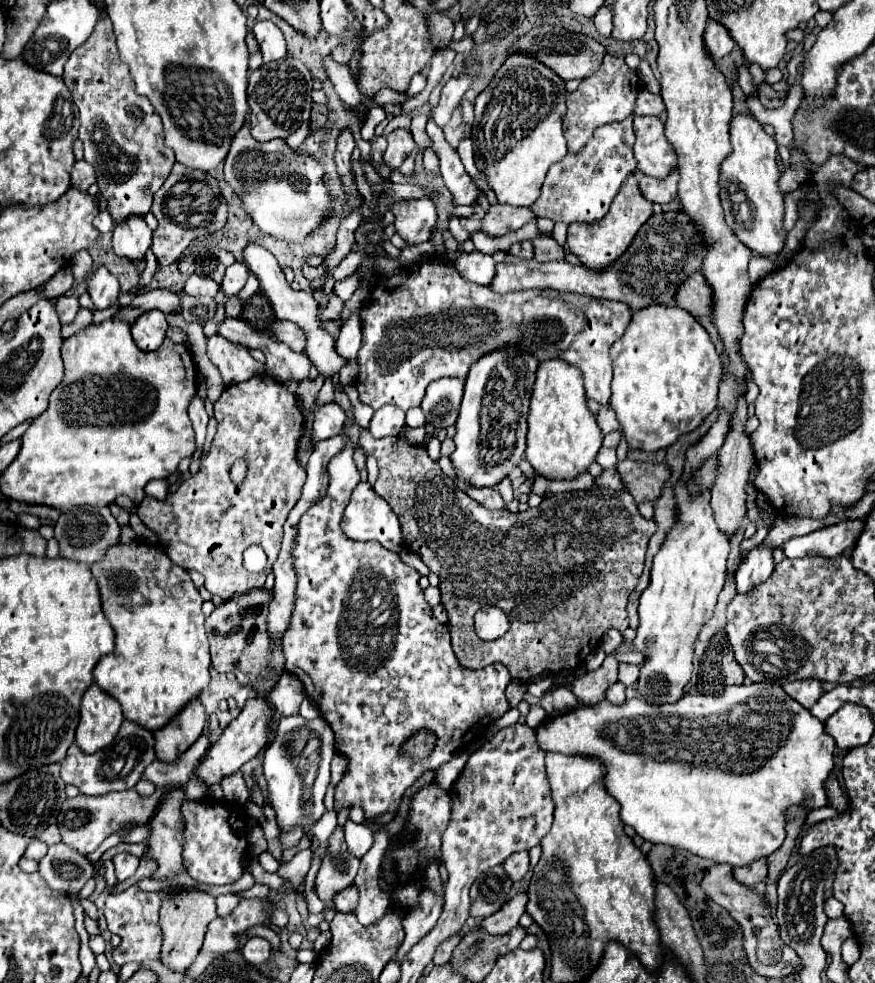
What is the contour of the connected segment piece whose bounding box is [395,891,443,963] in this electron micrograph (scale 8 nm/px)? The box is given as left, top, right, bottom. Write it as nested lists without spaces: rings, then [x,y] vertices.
[[[431,891],[419,893],[419,909],[409,911],[403,919],[405,939],[395,953],[395,963],[401,963],[401,959],[409,953],[409,949],[437,925],[441,909],[443,909],[443,901],[435,897]]]

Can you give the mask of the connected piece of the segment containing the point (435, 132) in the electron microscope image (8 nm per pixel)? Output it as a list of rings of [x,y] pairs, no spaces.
[[[431,117],[427,121],[427,135],[433,141],[433,147],[441,165],[441,177],[447,189],[453,193],[455,205],[471,205],[475,197],[481,193],[481,189],[475,183],[471,183],[471,177],[467,175],[457,151],[445,141],[443,129],[437,127]]]

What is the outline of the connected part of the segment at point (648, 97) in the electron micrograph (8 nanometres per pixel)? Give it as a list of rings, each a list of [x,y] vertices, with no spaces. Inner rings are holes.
[[[641,91],[637,95],[635,115],[653,115],[653,117],[659,117],[663,111],[665,111],[665,105],[661,101],[661,95],[653,95],[649,91]]]

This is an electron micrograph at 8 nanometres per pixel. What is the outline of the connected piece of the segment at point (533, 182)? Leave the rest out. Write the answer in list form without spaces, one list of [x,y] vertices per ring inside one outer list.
[[[511,53],[495,73],[493,81],[487,85],[487,89],[477,97],[475,121],[471,131],[475,161],[477,167],[487,173],[489,185],[499,203],[531,207],[533,201],[539,197],[539,189],[549,167],[567,155],[567,143],[563,137],[563,115],[567,111],[565,97],[565,81],[529,53]]]

